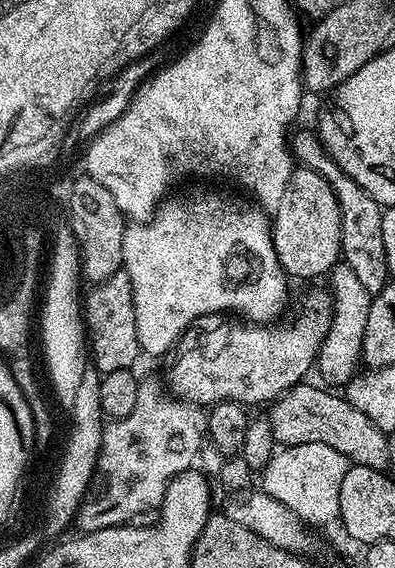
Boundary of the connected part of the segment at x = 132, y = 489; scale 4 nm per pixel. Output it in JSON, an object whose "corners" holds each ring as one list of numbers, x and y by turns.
{"corners":[[143,377,138,383,136,408,132,408,128,416,115,418,105,427,94,474,75,512,73,525,79,526,77,529,83,534,91,534,94,530,133,523,149,510,157,511,164,500,168,484,180,472,189,470,195,465,194,457,197,456,202,442,204,446,206,415,207,411,203,407,193,406,190,402,183,402,181,398,175,398,173,394,164,392,163,379,161,382,158,378]]}

